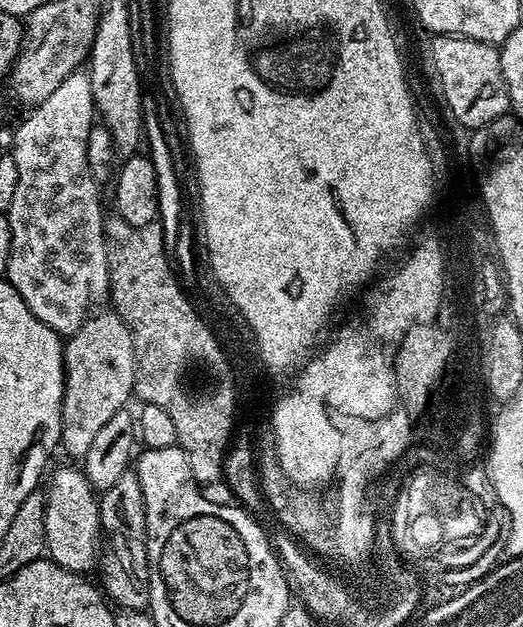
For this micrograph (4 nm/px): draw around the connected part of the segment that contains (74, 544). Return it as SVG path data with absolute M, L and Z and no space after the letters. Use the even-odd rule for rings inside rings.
M58 468L51 471L50 485L44 488L46 509L44 510L44 530L46 531L46 552L55 564L69 572L90 574L100 564L102 551L102 519L98 503L99 493L91 486L85 471L78 468Z

